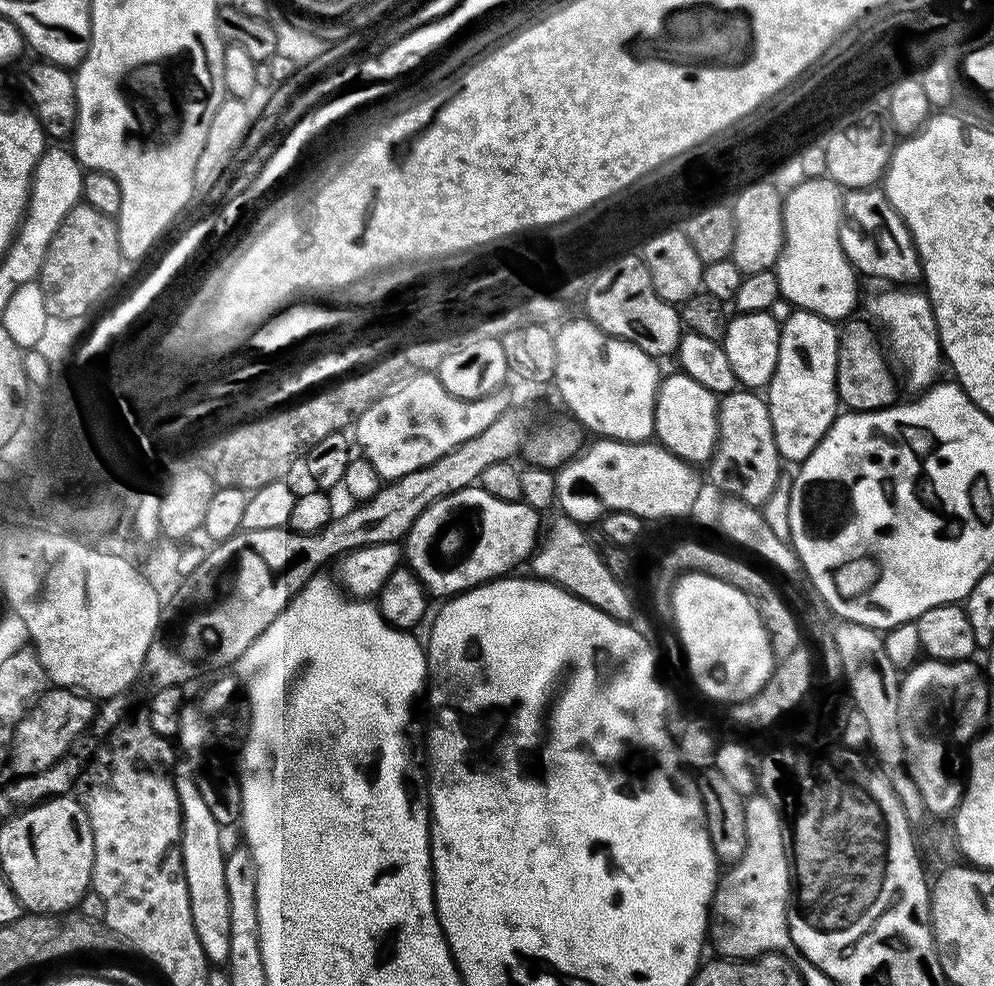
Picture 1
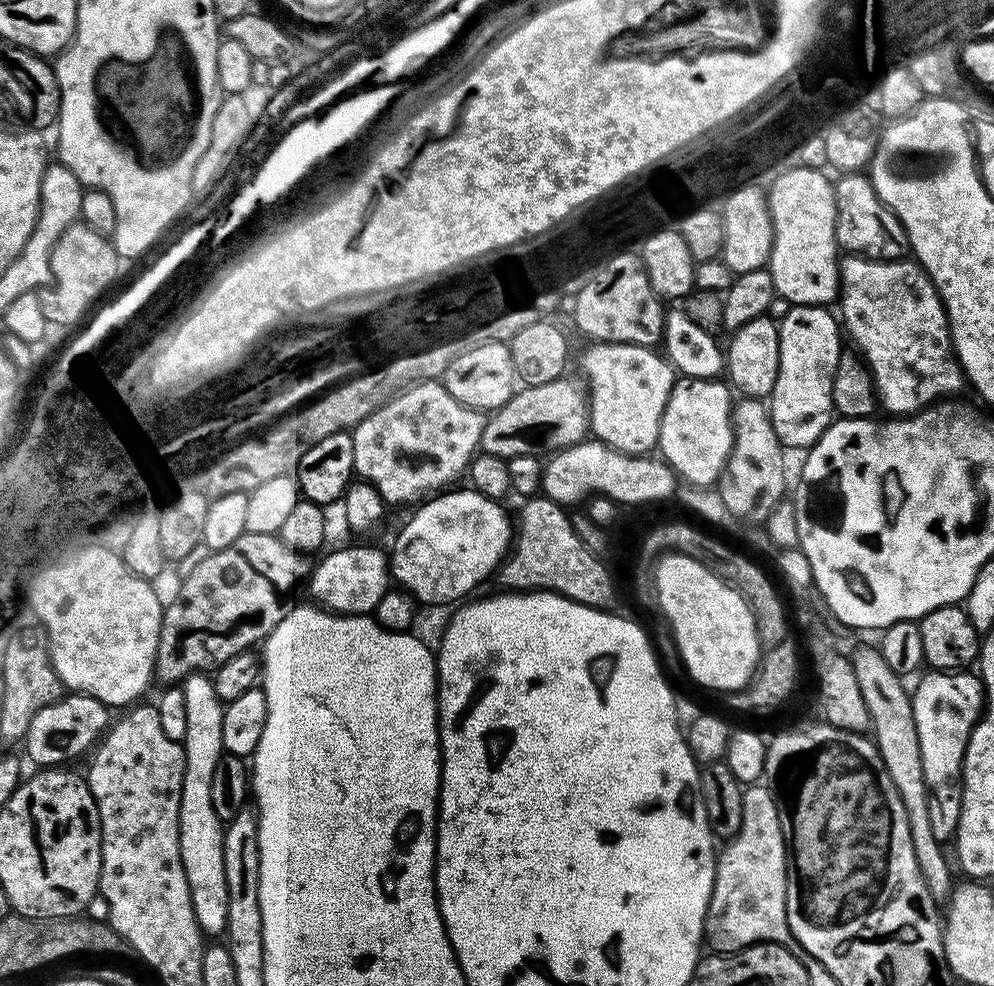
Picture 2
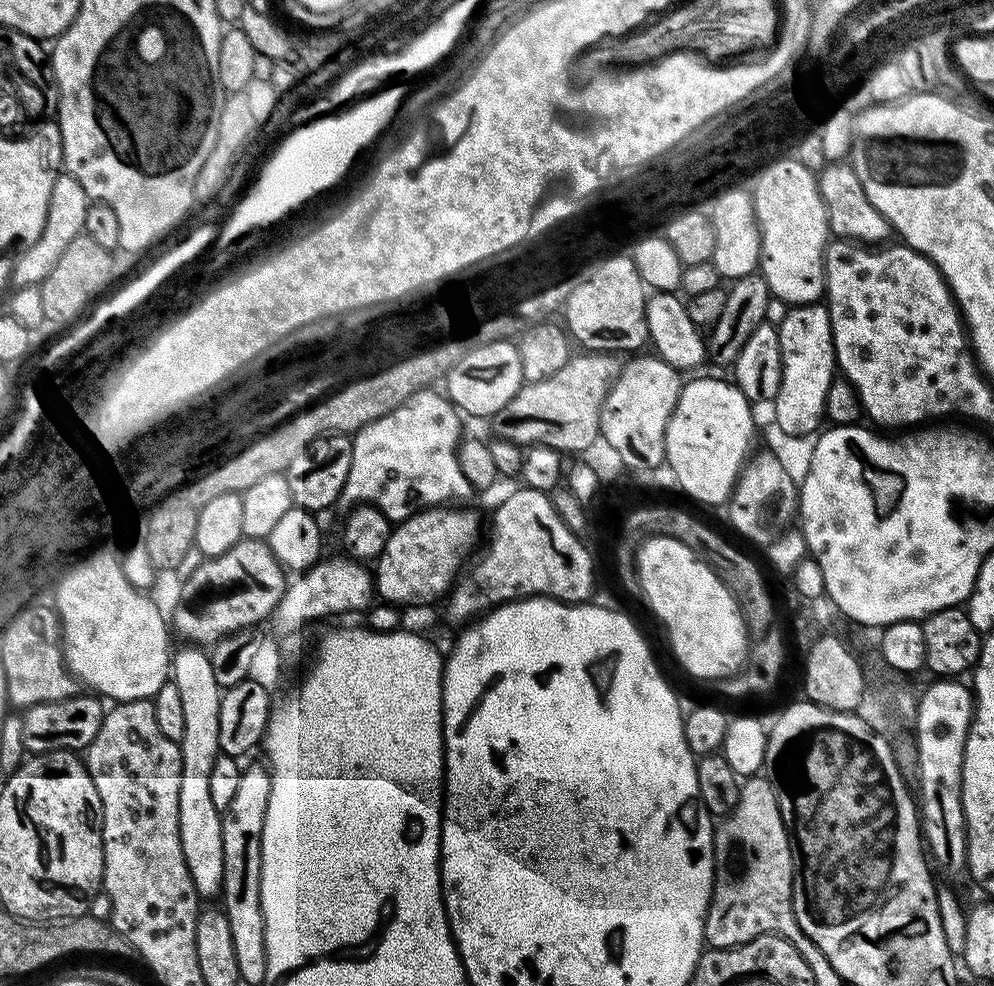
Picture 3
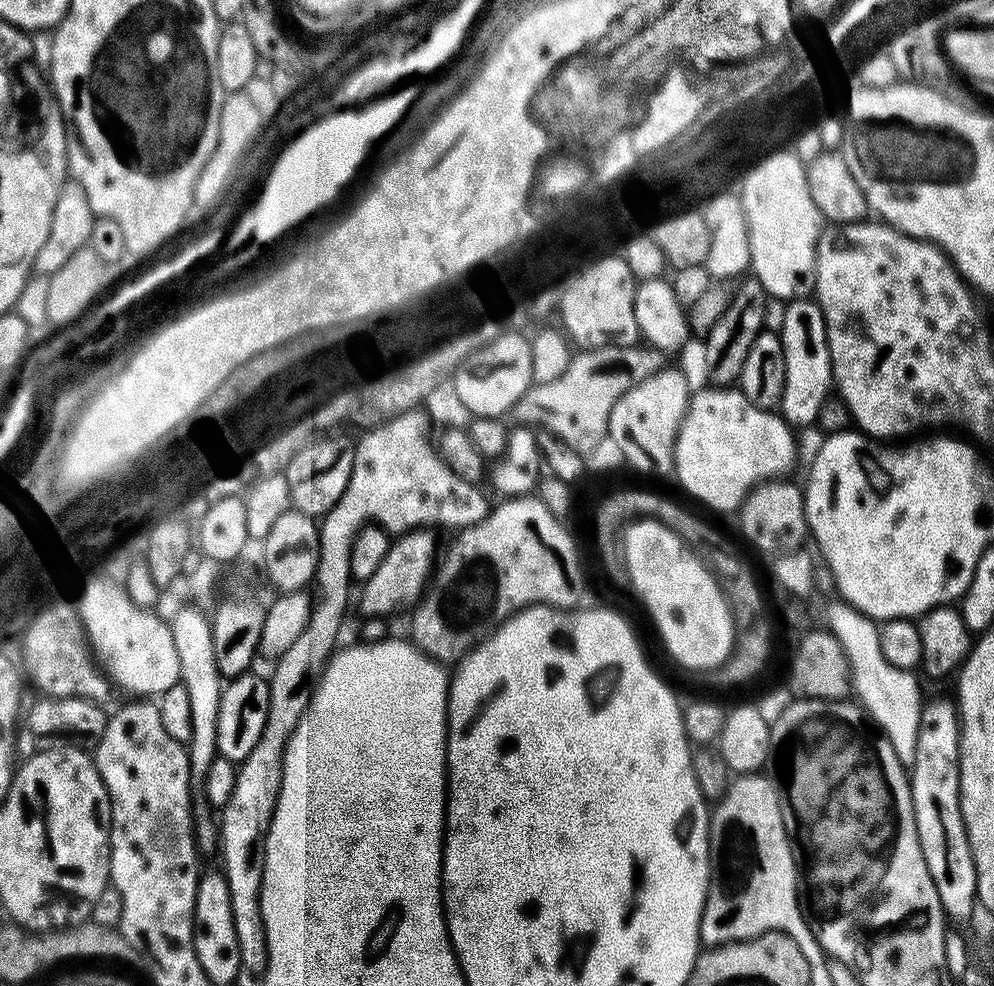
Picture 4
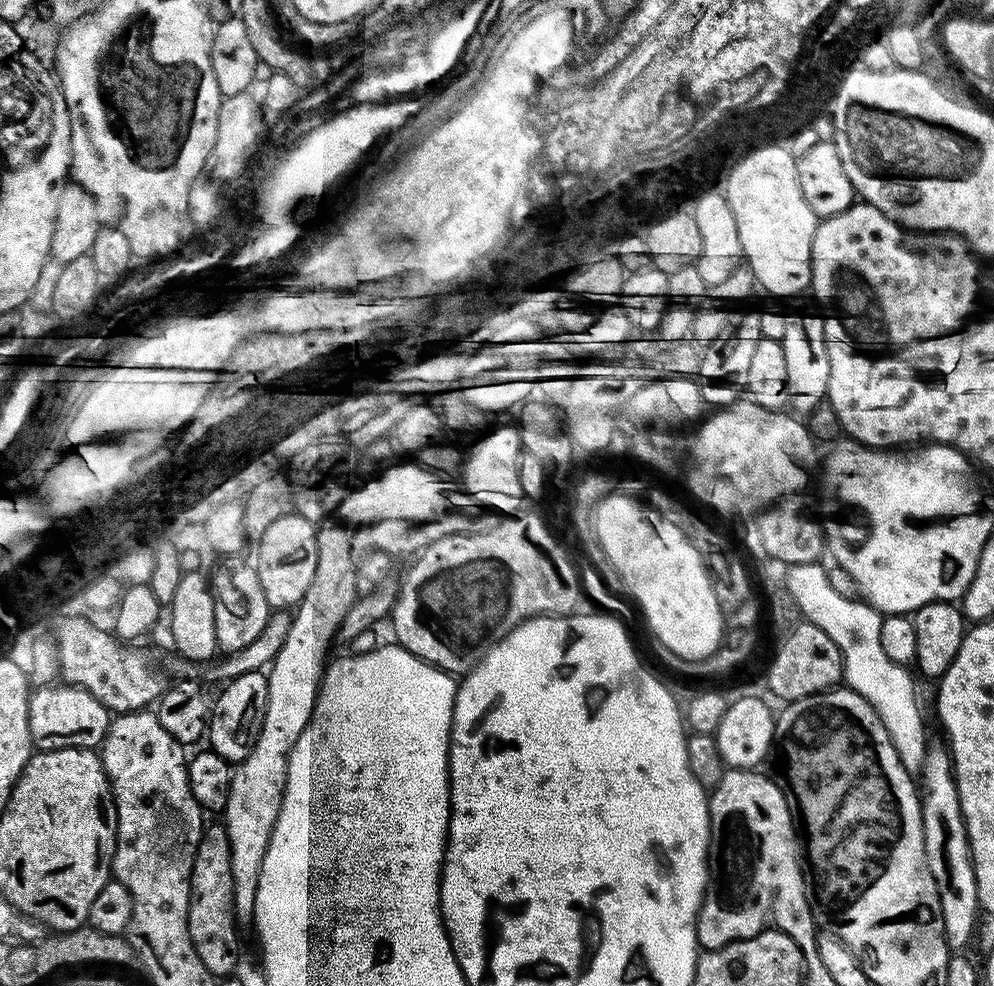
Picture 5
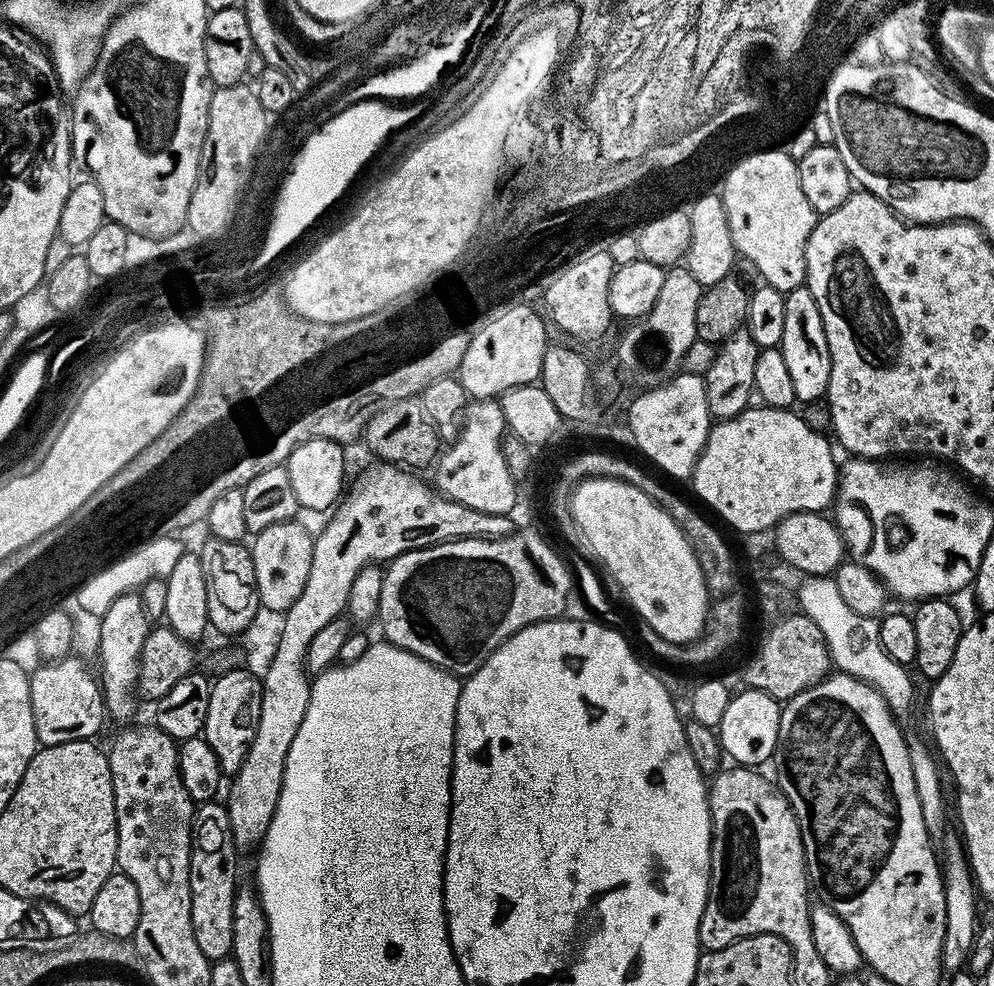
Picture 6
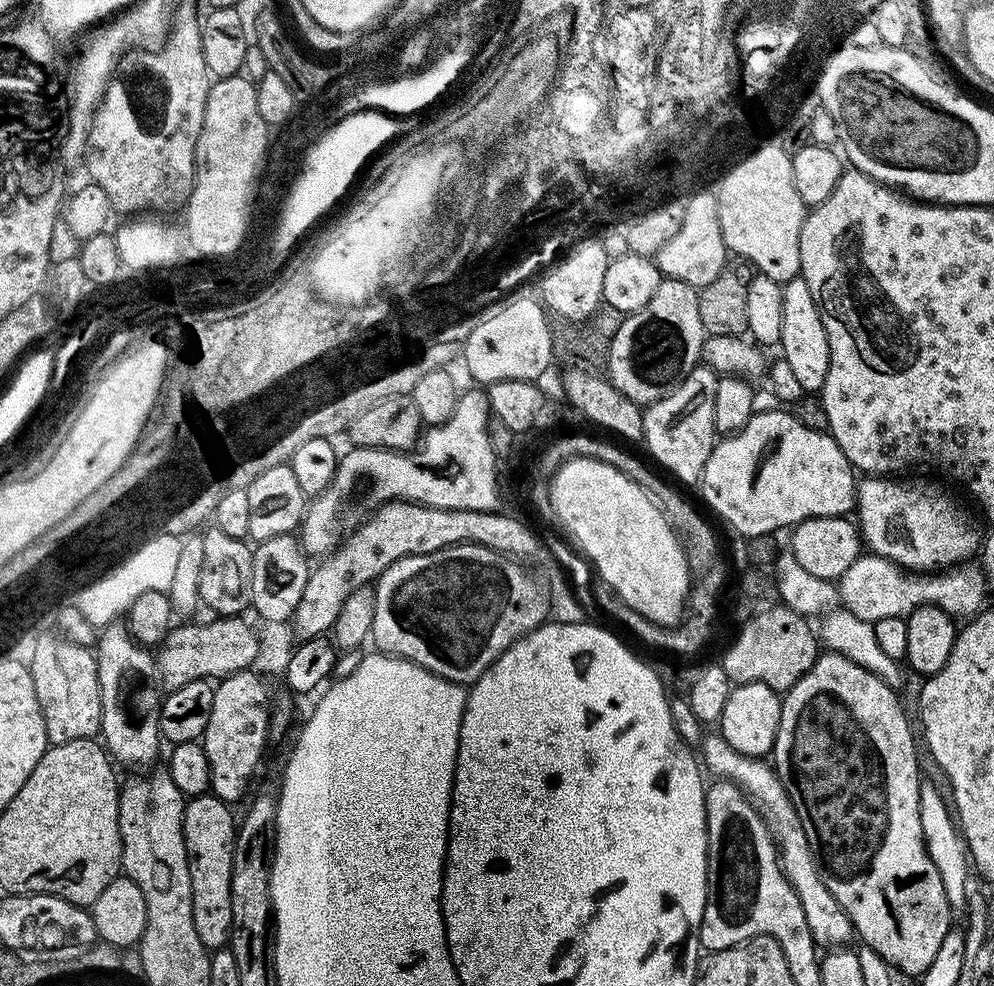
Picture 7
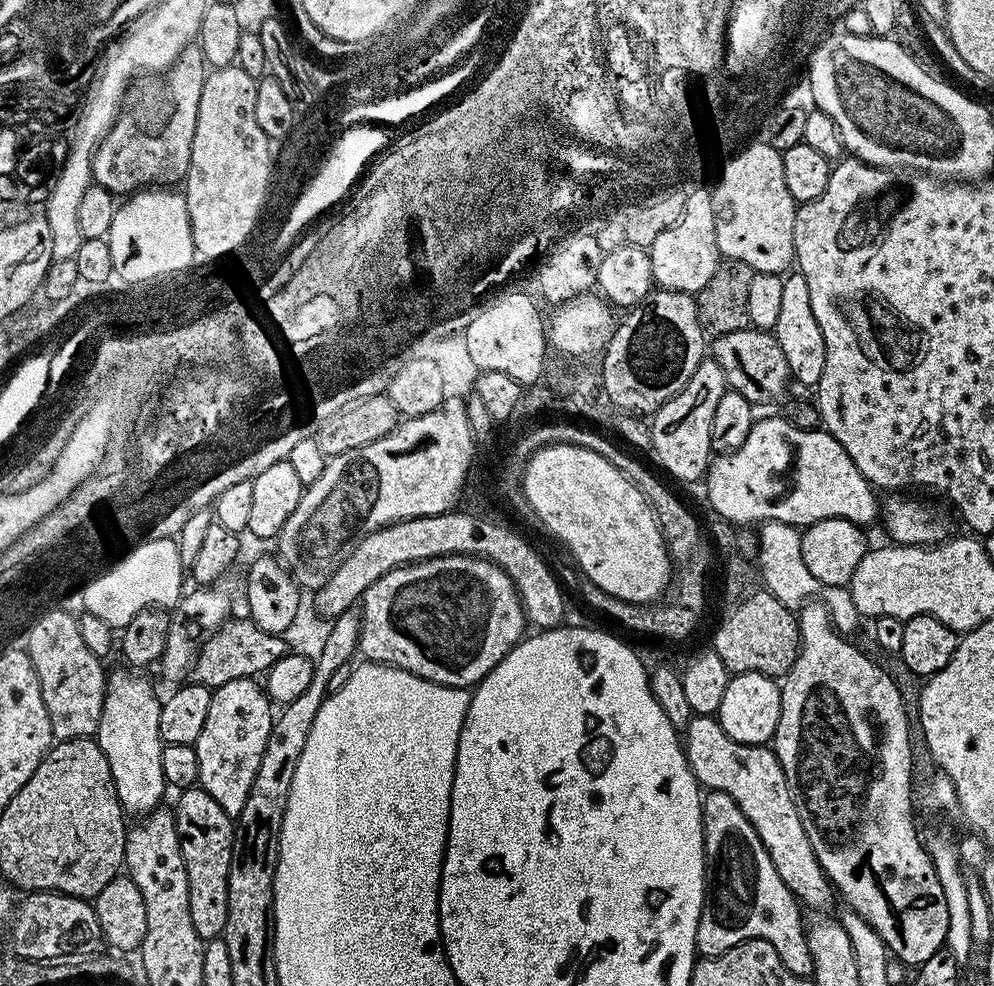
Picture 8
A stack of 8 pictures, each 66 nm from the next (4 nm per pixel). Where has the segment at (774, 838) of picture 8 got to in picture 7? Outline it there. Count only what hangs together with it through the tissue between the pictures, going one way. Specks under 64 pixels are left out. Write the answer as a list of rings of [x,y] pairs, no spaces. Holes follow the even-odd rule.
[[[710,734],[705,735],[699,745],[698,752],[702,757],[703,767],[707,771],[709,768],[714,774],[713,777],[728,780],[731,784],[737,784],[745,796],[755,804],[760,815],[764,817],[764,821],[767,822],[768,828],[772,832],[772,839],[776,842],[780,868],[783,869],[784,876],[790,882],[794,894],[798,894],[798,902],[802,902],[802,914],[806,914],[806,926],[810,926],[810,934],[814,938],[814,942],[818,946],[851,945],[853,943],[851,940],[854,940],[854,929],[850,918],[846,914],[846,910],[842,906],[838,906],[834,894],[830,894],[830,890],[826,890],[826,882],[822,882],[822,878],[818,874],[818,866],[814,862],[814,854],[806,842],[806,830],[802,830],[802,822],[798,822],[798,814],[794,810],[794,806],[790,802],[782,782],[776,776],[775,767],[767,759],[758,756],[747,756],[738,750],[734,750],[734,746],[730,746],[730,742],[726,742],[726,738],[719,734],[713,734],[713,736],[710,736]]]

